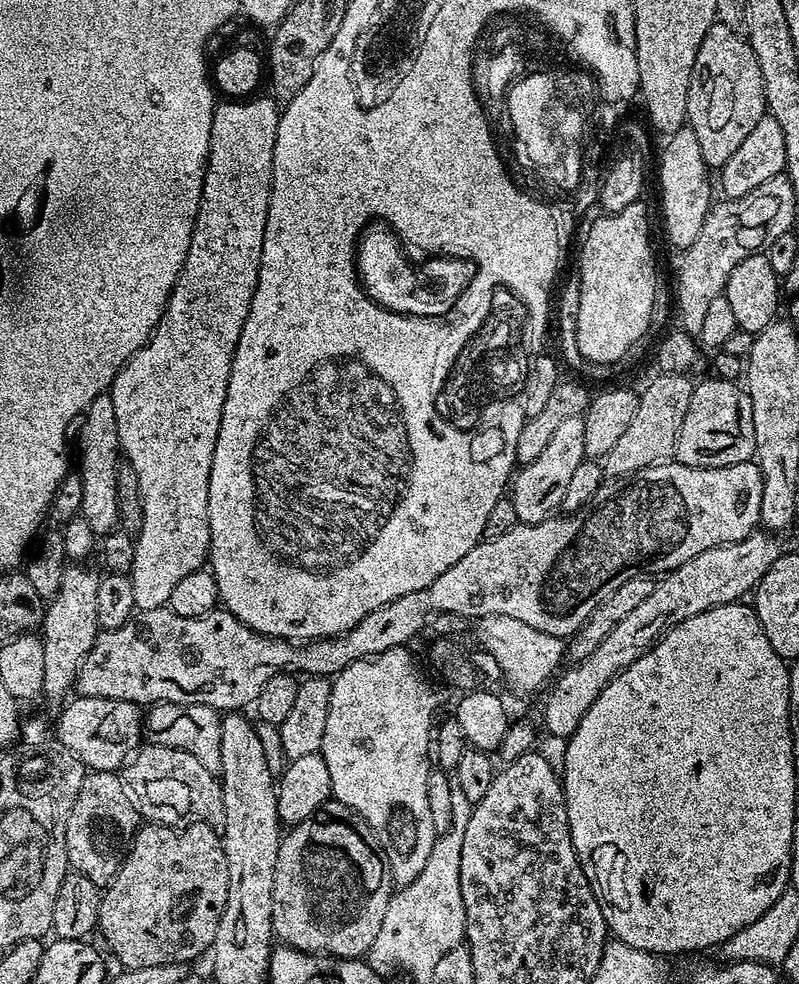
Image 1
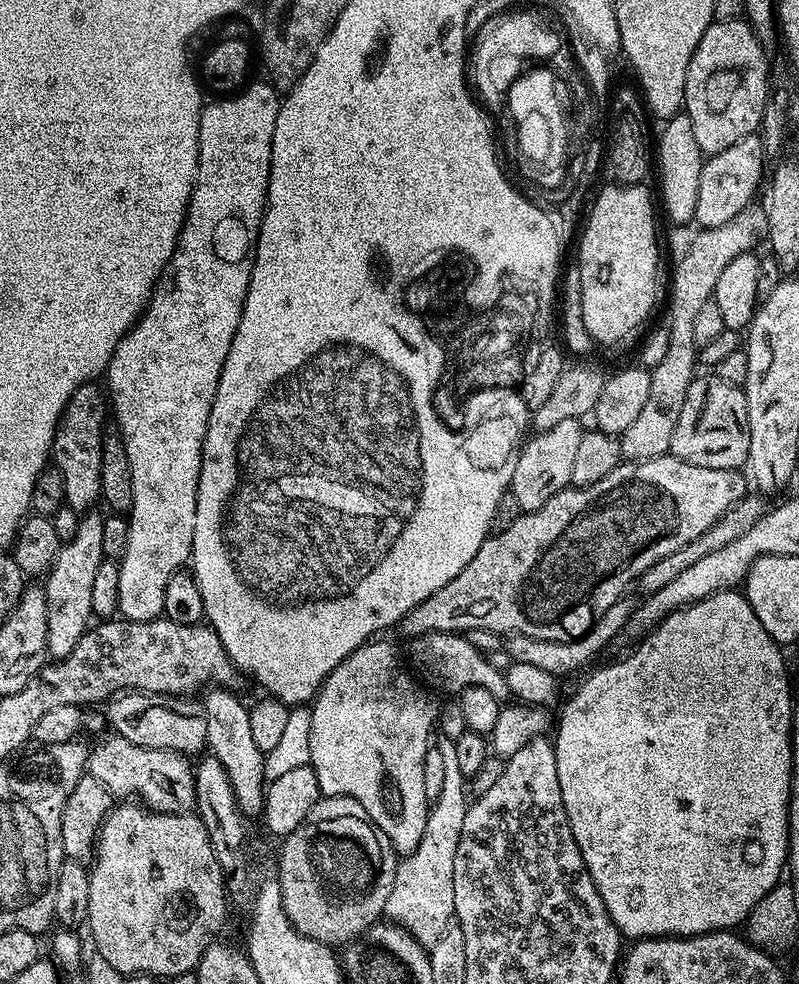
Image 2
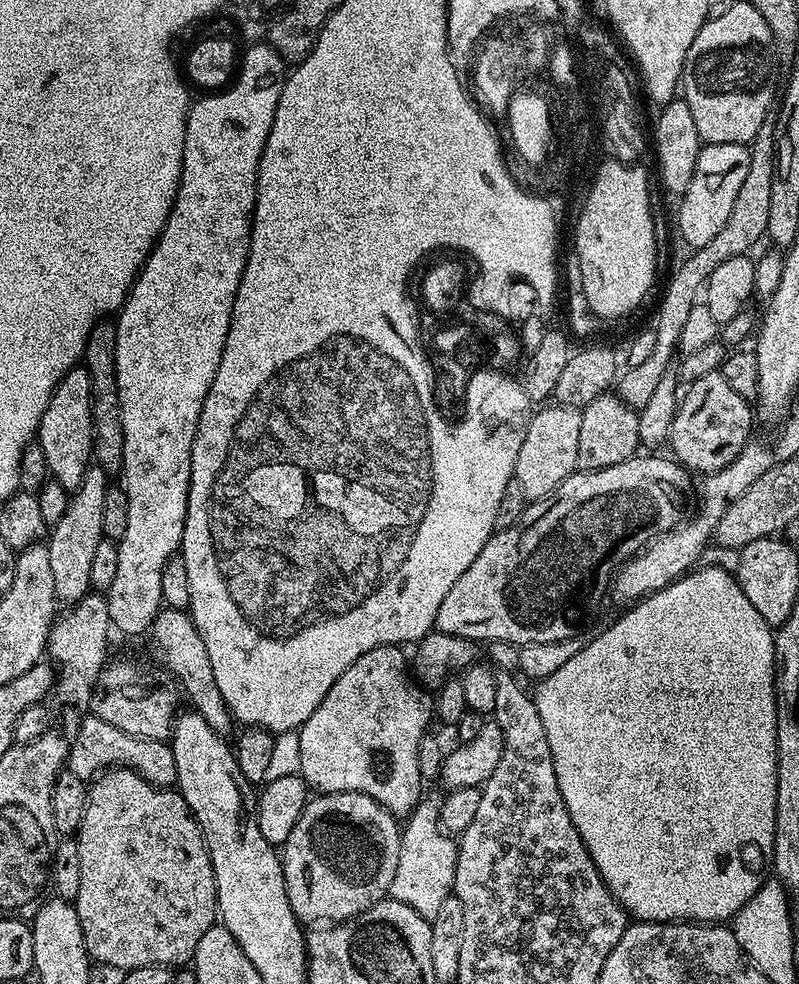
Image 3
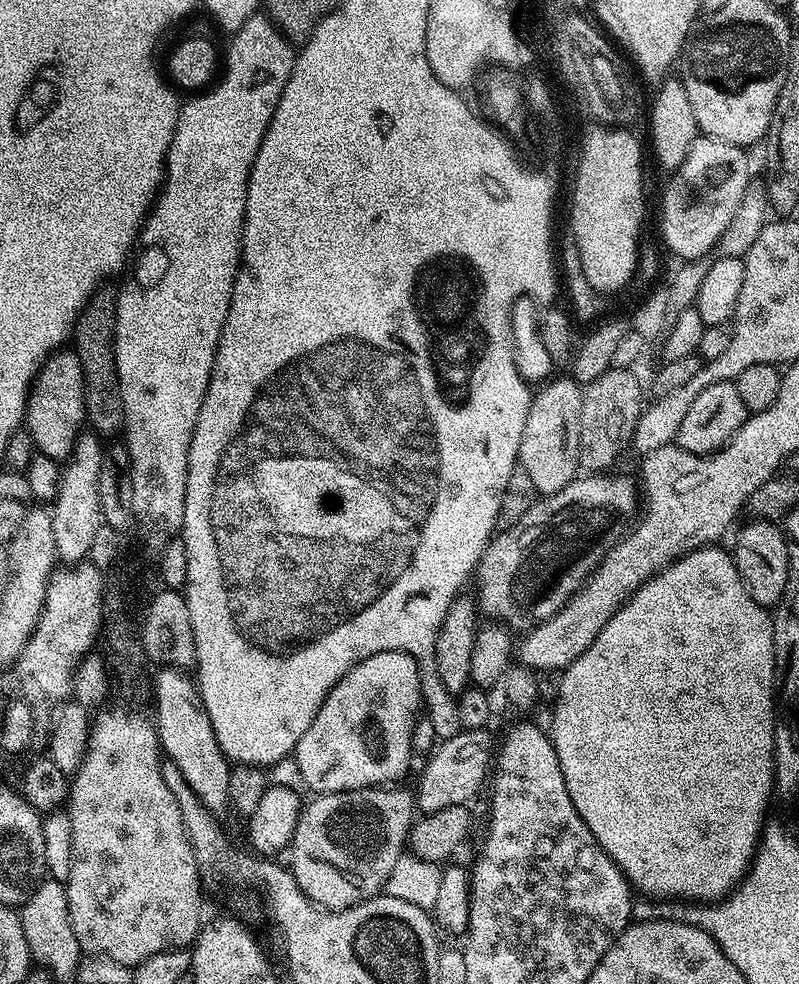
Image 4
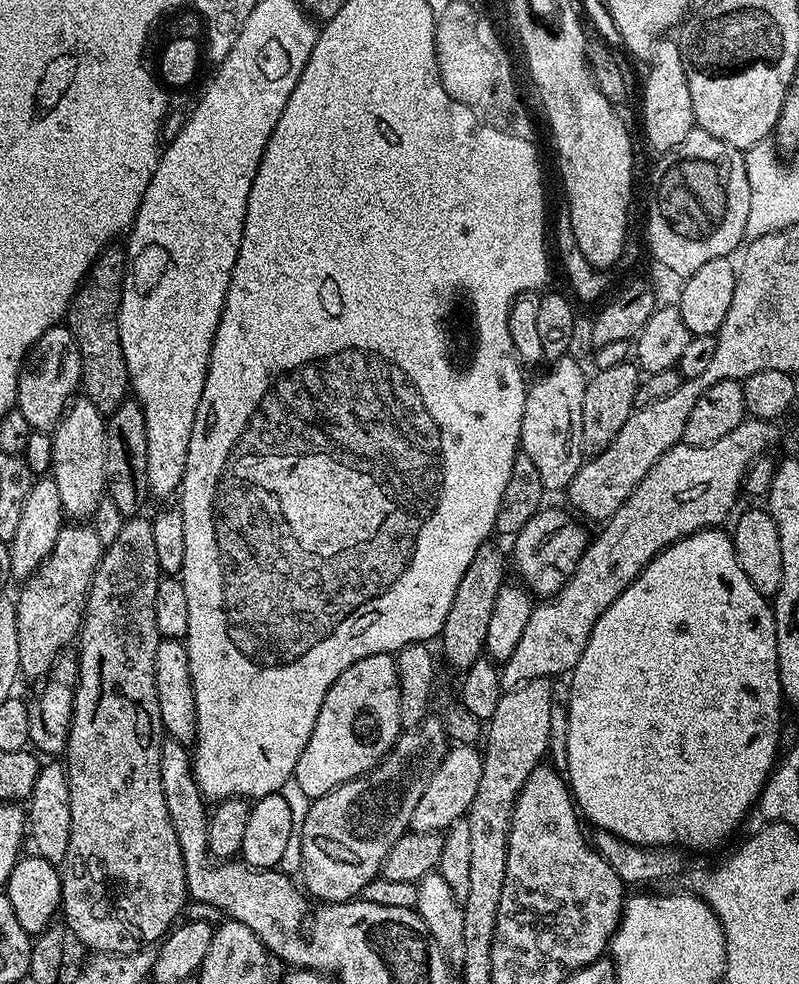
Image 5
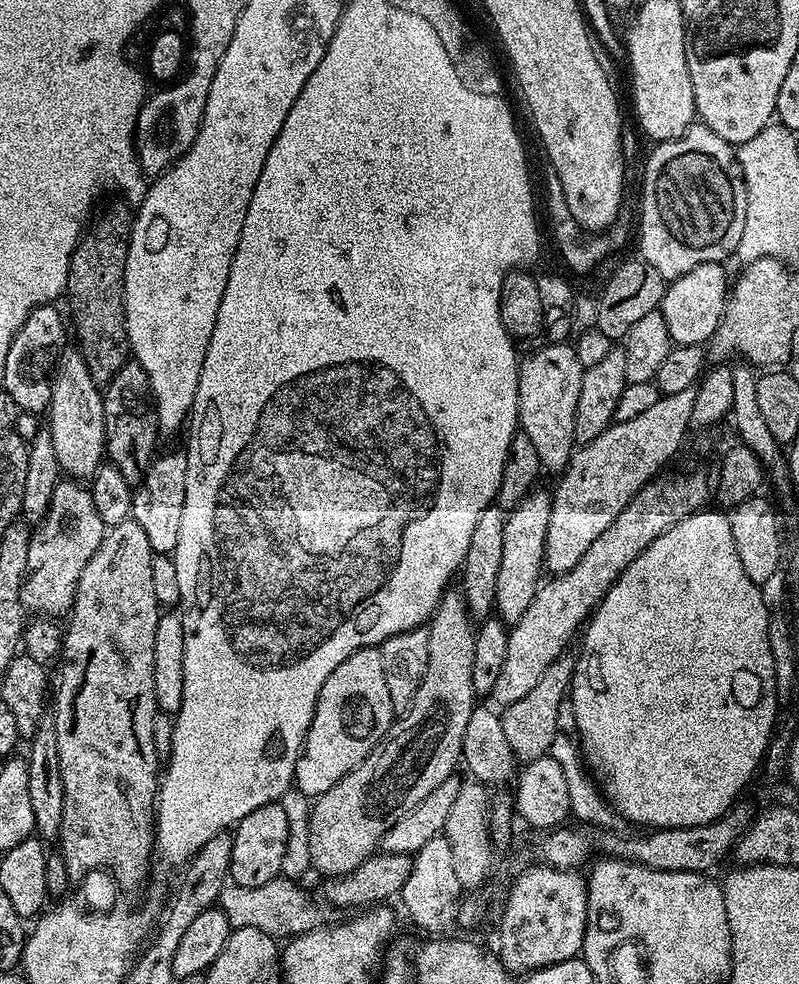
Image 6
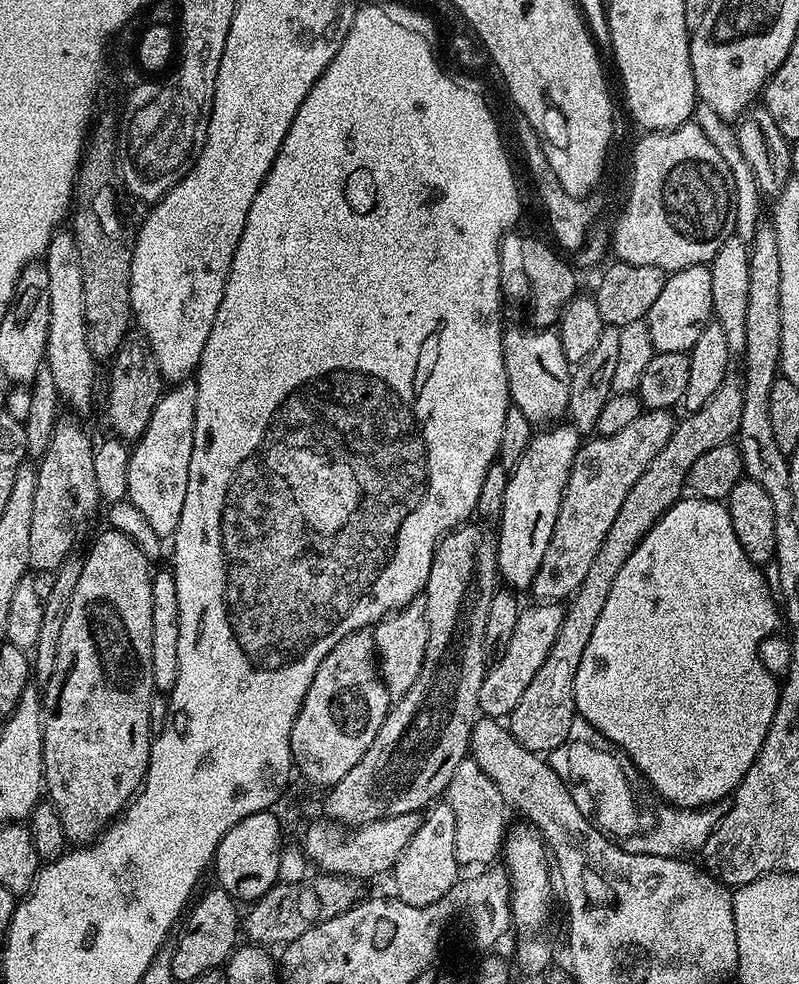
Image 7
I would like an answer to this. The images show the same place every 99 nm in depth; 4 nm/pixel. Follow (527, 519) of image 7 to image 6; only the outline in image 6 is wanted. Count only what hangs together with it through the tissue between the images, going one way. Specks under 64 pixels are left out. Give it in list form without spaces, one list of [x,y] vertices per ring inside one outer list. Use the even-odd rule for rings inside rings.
[[[533,490],[524,497],[524,500],[516,508],[507,513],[504,521],[504,533],[502,534],[502,566],[498,569],[498,590],[496,591],[496,603],[494,612],[505,624],[511,626],[526,614],[530,602],[534,602],[534,594],[540,589],[542,575],[545,571],[544,540],[547,537],[547,523],[550,522],[552,510],[552,497],[547,491]]]

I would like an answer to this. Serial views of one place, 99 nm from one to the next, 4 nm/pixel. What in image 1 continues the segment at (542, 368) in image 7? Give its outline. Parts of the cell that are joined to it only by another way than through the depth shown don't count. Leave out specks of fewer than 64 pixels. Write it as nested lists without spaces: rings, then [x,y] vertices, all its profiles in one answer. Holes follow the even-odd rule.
[[[583,416],[566,418],[550,437],[549,444],[542,449],[542,455],[534,462],[523,465],[510,481],[510,499],[514,502],[514,514],[522,524],[537,524],[548,519],[559,509],[574,469],[586,458],[586,426]]]

